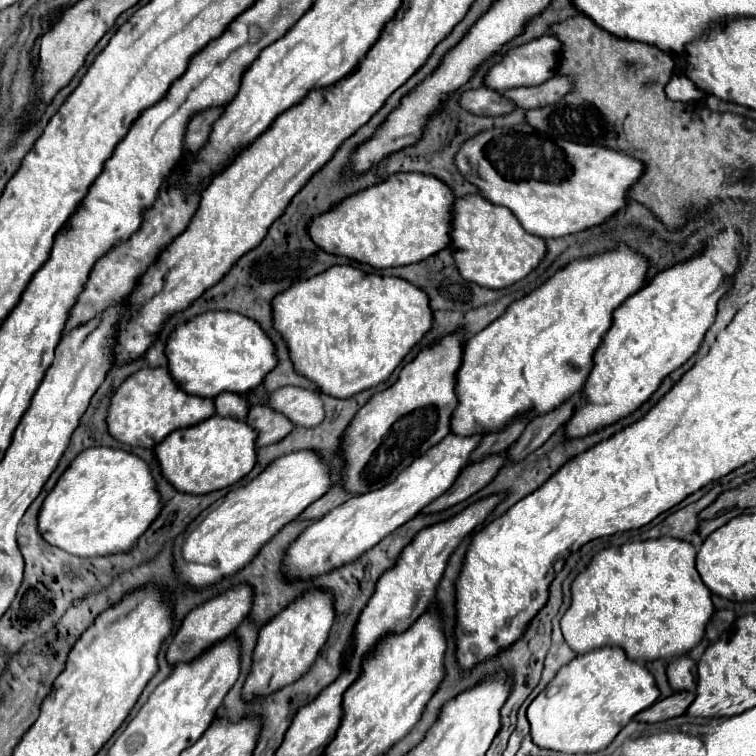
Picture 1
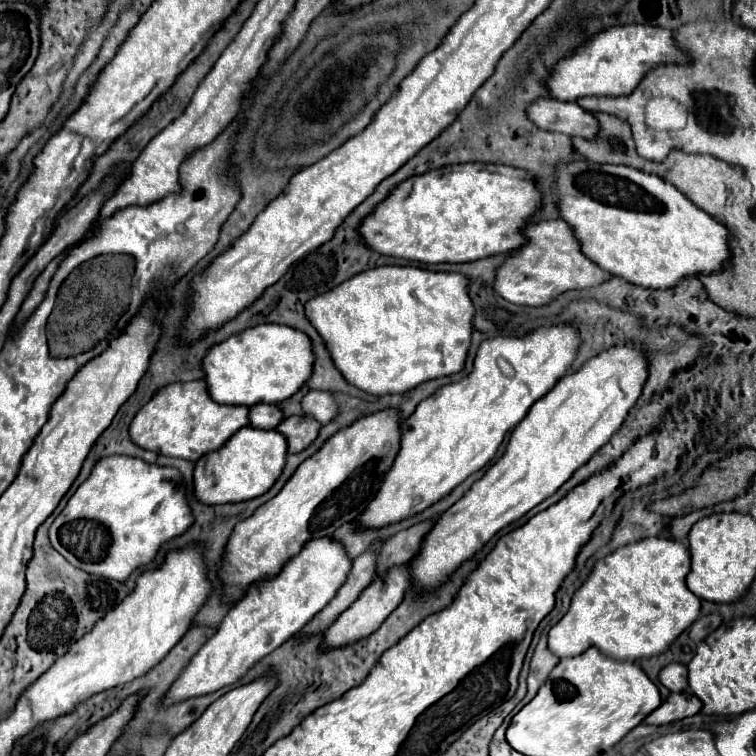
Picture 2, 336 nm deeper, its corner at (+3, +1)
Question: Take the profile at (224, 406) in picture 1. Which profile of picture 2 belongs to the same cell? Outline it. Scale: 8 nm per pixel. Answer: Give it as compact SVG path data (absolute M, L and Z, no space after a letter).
M257 403L257 405L249 407L249 411L251 411L249 423L251 423L251 427L257 427L257 429L275 429L279 425L279 421L283 419L283 413L277 405Z

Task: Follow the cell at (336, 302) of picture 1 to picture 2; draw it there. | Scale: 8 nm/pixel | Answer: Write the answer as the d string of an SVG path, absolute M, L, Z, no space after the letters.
M411 265L377 267L375 271L353 275L347 283L335 287L335 291L319 295L319 299L311 299L307 303L307 319L321 335L335 367L347 383L371 395L405 393L423 381L463 369L473 331L473 303L467 295L467 283L469 279L461 273L427 271Z

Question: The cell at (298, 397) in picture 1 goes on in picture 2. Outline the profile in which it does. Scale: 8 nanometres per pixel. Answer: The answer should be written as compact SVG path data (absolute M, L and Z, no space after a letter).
M309 391L301 399L301 407L303 407L303 411L307 415L311 415L313 419L317 419L321 425L329 423L331 417L335 417L335 413L337 413L337 405L335 405L331 393L325 393L325 391Z

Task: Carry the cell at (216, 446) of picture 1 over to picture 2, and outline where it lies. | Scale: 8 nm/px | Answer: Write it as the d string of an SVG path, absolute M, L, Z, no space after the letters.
M251 425L243 427L231 437L227 447L219 451L211 451L199 463L195 463L193 481L195 481L195 497L207 505L221 505L221 503L237 503L247 501L253 497L263 495L281 475L287 455L287 443L283 435L275 429L255 429Z

